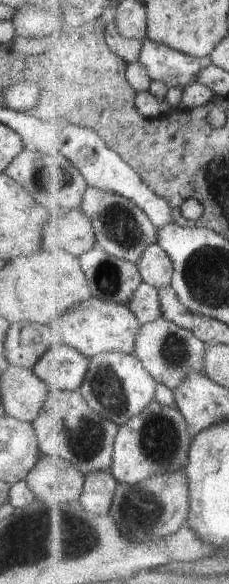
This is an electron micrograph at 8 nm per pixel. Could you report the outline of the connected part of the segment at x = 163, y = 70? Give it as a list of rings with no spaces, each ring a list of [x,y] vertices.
[[[145,37],[139,62],[147,69],[152,82],[163,83],[167,88],[183,87],[196,82],[199,73],[212,64],[210,57],[198,59],[163,43]]]

